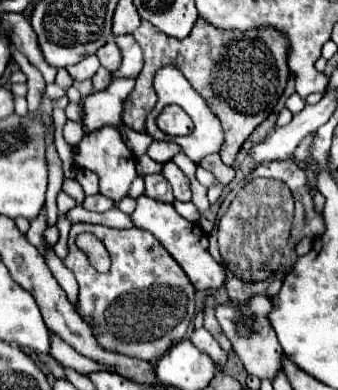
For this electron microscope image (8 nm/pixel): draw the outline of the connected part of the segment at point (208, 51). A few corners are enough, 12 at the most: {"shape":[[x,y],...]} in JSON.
{"shape":[[201,18],[183,40],[145,20],[125,102],[143,132],[155,72],[175,66],[219,116],[233,166],[287,84],[287,38]]}

